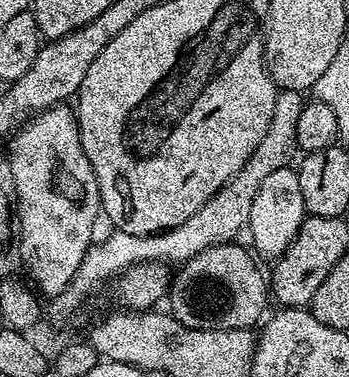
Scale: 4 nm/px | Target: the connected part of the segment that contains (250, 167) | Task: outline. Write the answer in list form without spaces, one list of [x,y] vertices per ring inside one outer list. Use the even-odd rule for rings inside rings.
[[[291,89],[279,90],[275,110],[272,111],[272,120],[268,130],[264,133],[258,148],[249,156],[244,167],[240,169],[224,187],[212,195],[204,206],[200,207],[191,218],[186,219],[180,226],[168,229],[162,233],[154,233],[148,236],[129,235],[127,232],[111,230],[110,235],[101,240],[99,238],[86,249],[84,259],[72,277],[71,283],[59,295],[52,297],[45,306],[44,315],[48,319],[39,319],[32,327],[24,331],[25,338],[35,346],[40,355],[46,360],[53,360],[62,348],[64,341],[56,335],[55,329],[65,325],[73,315],[74,309],[102,282],[110,277],[115,278],[125,272],[133,264],[146,261],[160,261],[163,263],[181,263],[190,257],[196,256],[206,249],[207,245],[233,238],[234,233],[242,230],[249,224],[252,202],[256,197],[260,186],[267,176],[274,171],[287,168],[293,161],[292,157],[299,152],[296,128],[303,111],[305,98],[302,93]]]

